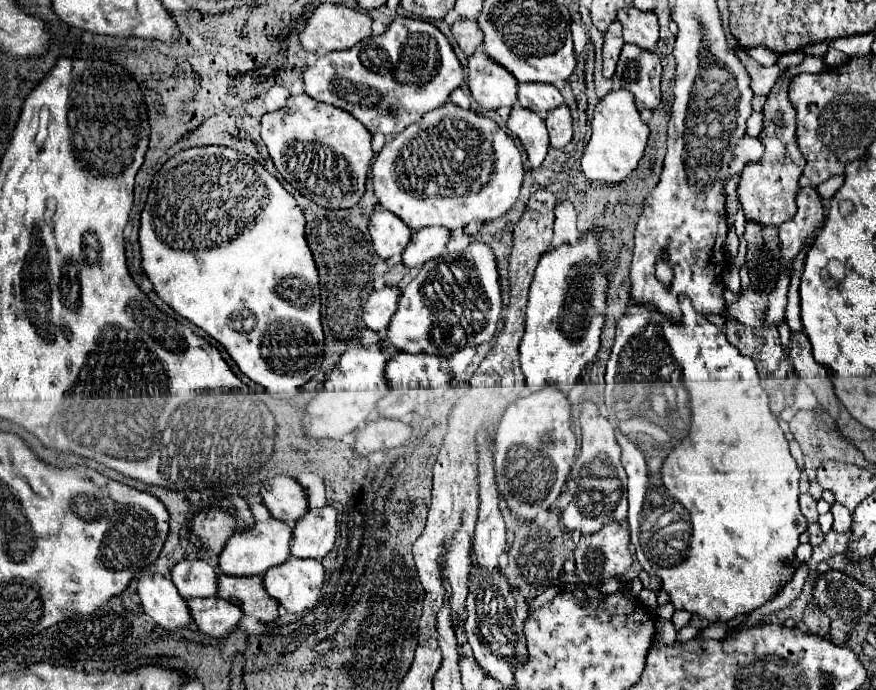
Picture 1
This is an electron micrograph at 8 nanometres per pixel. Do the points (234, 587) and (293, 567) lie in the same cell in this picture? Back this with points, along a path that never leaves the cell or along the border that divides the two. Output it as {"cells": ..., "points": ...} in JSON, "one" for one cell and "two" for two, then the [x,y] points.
{"cells":"two","points":[[262,577],[262,584],[264,585],[266,592],[268,592],[271,598],[275,598],[280,608]]}

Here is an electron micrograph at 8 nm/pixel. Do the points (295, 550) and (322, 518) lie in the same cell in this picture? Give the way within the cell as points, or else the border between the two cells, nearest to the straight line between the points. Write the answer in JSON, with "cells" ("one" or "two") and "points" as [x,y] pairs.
{"cells":"one","points":[[314,536]]}

